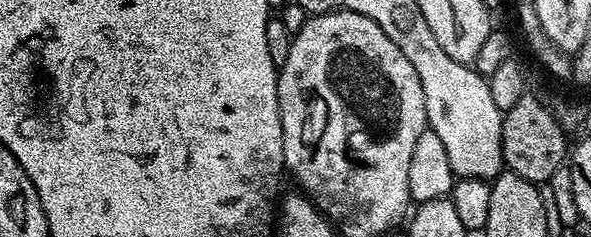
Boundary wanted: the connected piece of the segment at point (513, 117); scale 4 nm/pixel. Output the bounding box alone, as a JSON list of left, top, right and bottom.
[502,93,568,184]

